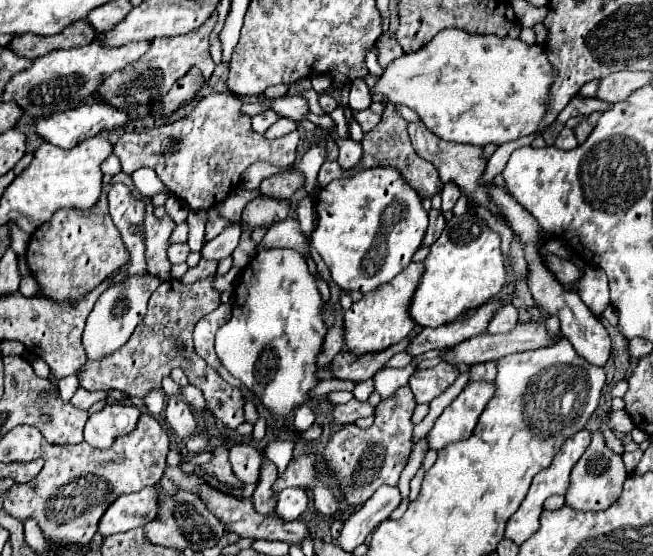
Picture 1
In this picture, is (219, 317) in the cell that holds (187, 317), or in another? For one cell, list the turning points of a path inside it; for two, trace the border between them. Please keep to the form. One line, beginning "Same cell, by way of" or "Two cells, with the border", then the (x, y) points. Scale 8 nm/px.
Two cells, with the border (221, 303), (218, 308), (204, 316), (196, 324), (196, 328), (193, 331), (193, 349), (228, 384), (236, 388), (243, 388)

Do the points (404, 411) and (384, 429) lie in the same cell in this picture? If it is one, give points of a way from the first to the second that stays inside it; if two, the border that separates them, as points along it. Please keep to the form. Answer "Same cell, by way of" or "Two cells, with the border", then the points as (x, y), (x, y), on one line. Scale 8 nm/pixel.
Same cell, by way of (394, 419)

